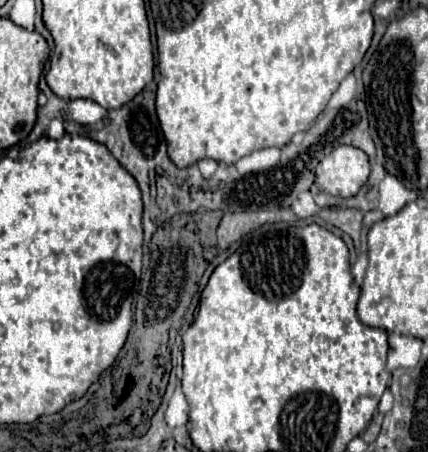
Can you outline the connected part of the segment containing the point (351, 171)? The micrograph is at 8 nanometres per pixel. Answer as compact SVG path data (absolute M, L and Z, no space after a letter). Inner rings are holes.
M338 146L316 168L316 180L324 192L350 198L366 184L370 174L368 156L356 146Z

